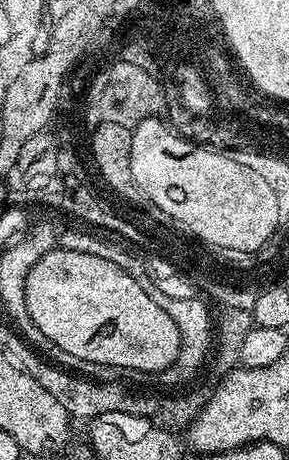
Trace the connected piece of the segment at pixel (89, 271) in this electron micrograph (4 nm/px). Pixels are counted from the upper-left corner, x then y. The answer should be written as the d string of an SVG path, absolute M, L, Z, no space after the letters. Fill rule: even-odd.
M80 252L78 254L55 253L52 257L46 257L41 265L37 266L29 281L29 308L36 317L37 324L45 331L47 340L55 343L55 347L59 347L63 351L67 351L67 355L75 355L75 359L87 359L87 363L103 363L111 367L119 367L122 371L134 369L137 373L158 373L164 372L176 362L181 356L181 336L179 335L179 327L175 327L175 323L171 318L165 317L161 313L160 308L156 308L155 304L137 290L137 286L133 284L133 279L129 277L127 271L123 271L123 267L117 265L116 261L108 261L107 259L99 259L97 255L87 255Z

